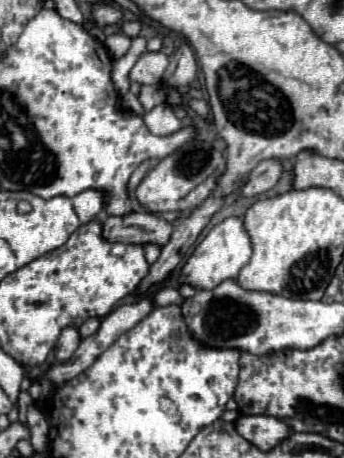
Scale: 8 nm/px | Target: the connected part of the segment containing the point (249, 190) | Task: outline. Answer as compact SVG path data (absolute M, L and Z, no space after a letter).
M275 159L259 163L259 167L255 167L255 171L249 173L245 185L241 187L241 195L243 197L255 197L259 193L273 189L281 177L281 171L283 171L283 167Z

